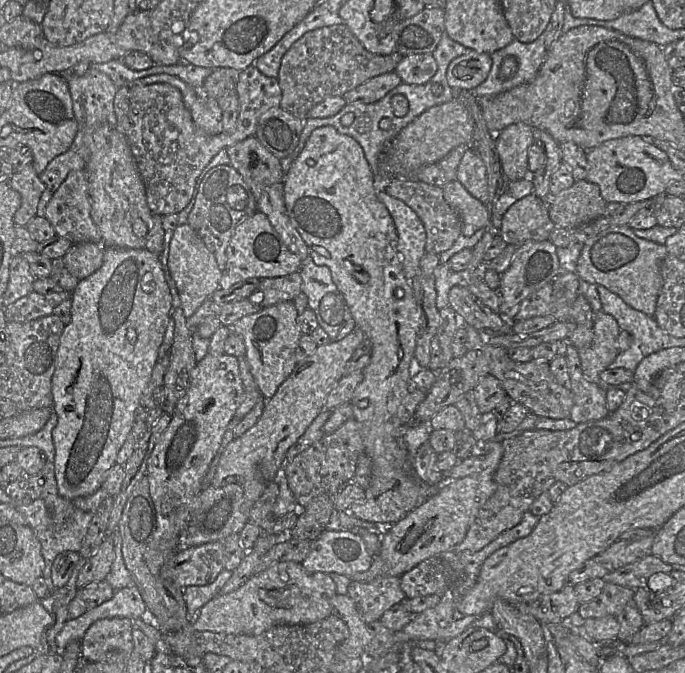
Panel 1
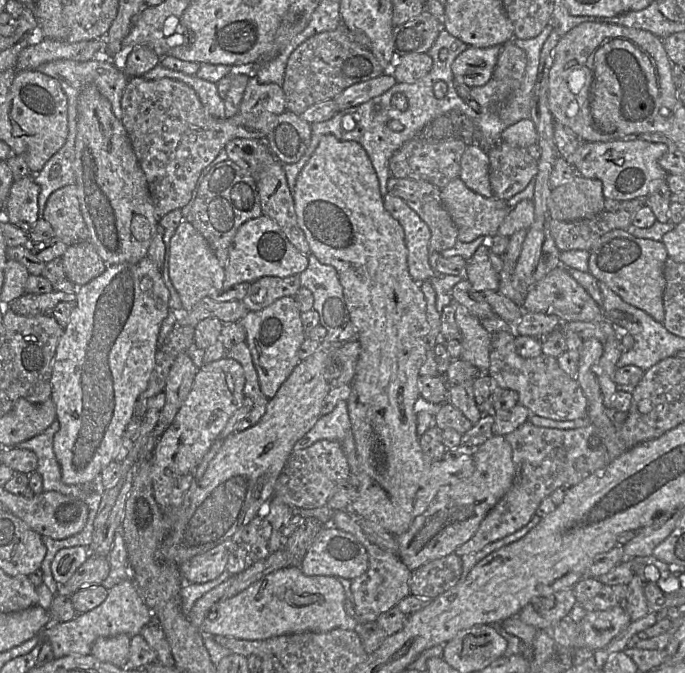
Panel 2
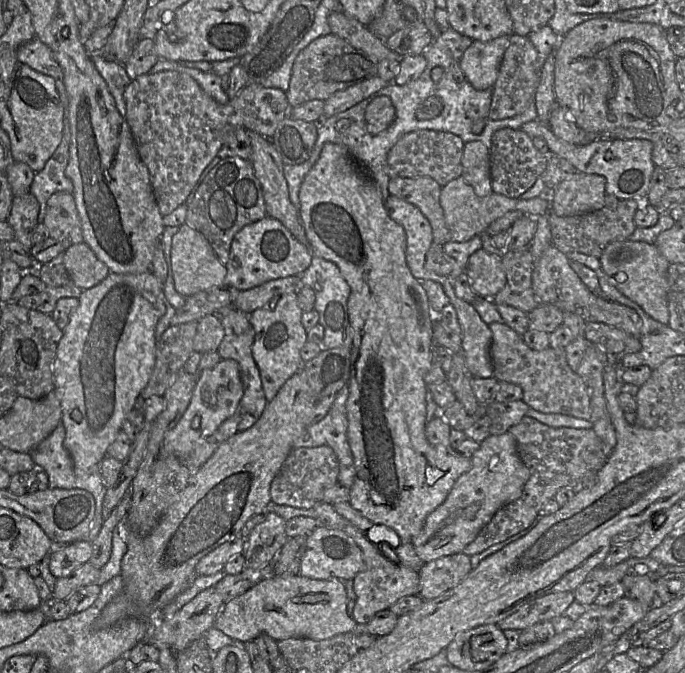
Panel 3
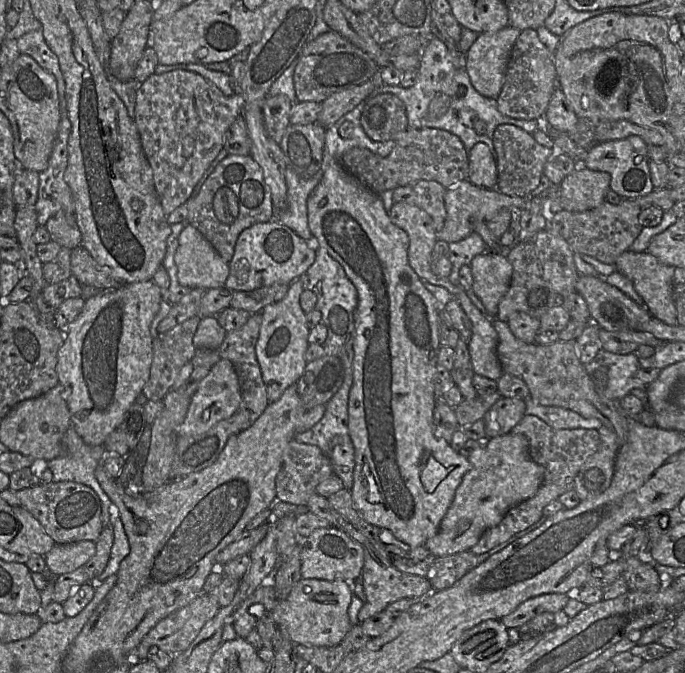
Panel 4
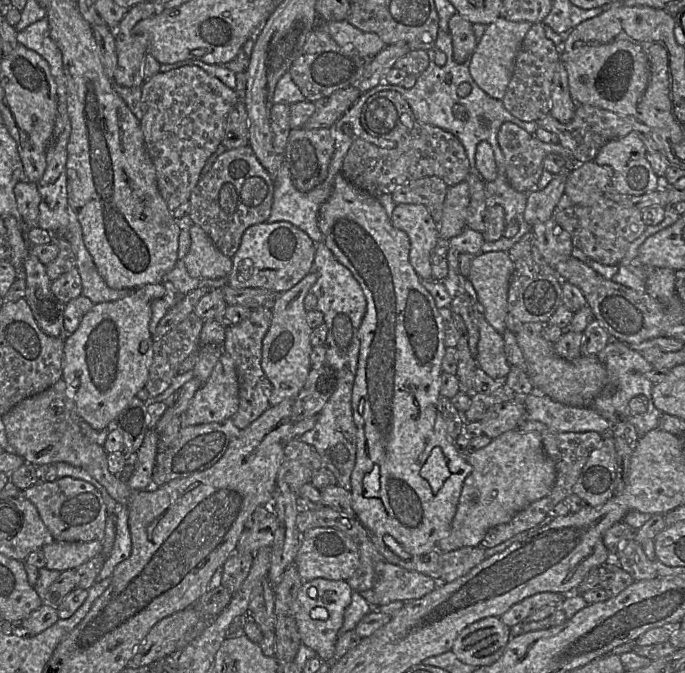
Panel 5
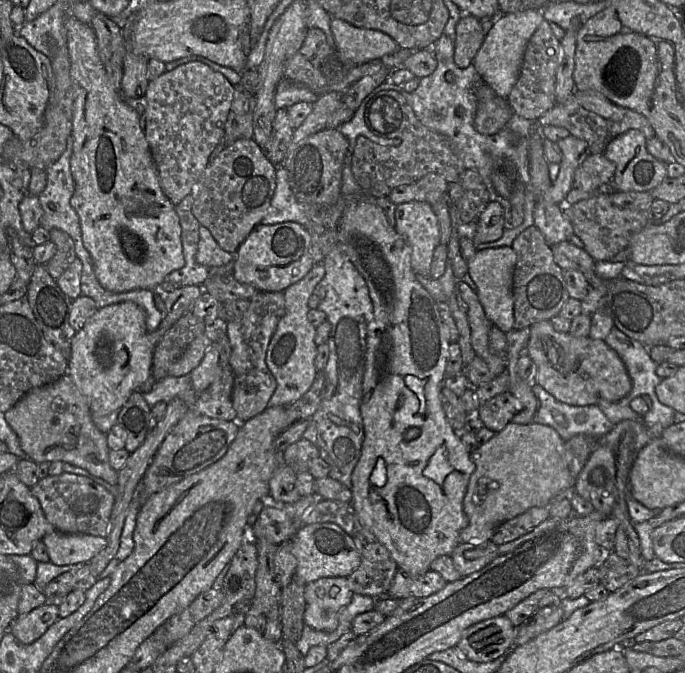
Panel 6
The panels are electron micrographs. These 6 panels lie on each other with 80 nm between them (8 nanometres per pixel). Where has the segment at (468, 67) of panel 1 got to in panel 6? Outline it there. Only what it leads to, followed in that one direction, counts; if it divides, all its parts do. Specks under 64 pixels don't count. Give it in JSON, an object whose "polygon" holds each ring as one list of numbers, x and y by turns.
{"polygon":[[536,9,502,14,497,16,492,28,485,35,472,65,481,80,490,86,498,96,507,98,511,92,519,76,527,43,543,20,542,10]]}

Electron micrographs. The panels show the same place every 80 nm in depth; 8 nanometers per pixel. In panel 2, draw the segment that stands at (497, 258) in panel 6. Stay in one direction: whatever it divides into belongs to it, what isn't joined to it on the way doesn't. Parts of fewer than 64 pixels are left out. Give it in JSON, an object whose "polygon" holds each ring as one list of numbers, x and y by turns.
{"polygon":[[484,242,467,261,464,271,472,288,480,293,485,291,497,291,500,284,499,274,495,272,489,259,489,244]]}

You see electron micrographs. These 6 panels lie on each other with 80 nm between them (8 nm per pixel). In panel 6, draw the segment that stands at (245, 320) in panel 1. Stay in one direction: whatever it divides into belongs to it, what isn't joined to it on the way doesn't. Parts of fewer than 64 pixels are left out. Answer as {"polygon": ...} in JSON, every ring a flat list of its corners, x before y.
{"polygon":[[315,263,301,280,283,291,285,314,276,326,265,357,265,363,276,380,276,388,269,400,269,407,286,407,298,400,308,391,317,375,318,370,314,365,317,354,317,345,314,342,316,331,308,321,307,313,309,311,308,300,324,274,323,263]]}

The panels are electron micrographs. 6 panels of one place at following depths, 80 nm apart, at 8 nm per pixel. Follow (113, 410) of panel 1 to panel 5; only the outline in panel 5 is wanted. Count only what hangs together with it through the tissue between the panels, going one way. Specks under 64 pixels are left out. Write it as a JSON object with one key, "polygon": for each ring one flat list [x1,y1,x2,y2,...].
{"polygon":[[161,283,147,284,119,300,94,304,84,315,79,327,64,341,62,379,69,387,80,418,93,429,110,429,125,407,145,387,153,362,153,339,149,330,151,303,162,299,165,288]]}

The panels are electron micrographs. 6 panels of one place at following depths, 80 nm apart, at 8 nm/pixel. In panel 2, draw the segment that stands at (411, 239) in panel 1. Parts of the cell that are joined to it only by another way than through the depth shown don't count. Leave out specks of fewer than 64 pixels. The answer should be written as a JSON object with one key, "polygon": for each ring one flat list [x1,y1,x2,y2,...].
{"polygon":[[386,194,383,203,404,230,408,271,412,279,422,282,434,278,437,273,431,269,428,260,431,237,428,225,400,197]]}

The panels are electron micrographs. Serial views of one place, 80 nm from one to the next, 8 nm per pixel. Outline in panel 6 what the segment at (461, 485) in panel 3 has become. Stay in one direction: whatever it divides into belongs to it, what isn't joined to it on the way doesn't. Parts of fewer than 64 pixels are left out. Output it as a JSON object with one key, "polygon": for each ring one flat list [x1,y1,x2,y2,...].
{"polygon":[[510,422,471,453,475,464,463,499,468,523,459,533,460,543,490,540,497,527,533,507,542,507,564,493,574,493,576,479,566,462,565,441,550,426]]}

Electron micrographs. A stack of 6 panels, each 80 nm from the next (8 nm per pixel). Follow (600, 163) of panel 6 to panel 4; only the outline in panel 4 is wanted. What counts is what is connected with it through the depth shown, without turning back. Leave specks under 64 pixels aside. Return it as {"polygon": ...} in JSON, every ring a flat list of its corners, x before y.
{"polygon":[[578,166,558,186,558,206,572,212,584,212,600,206,610,190,607,172]]}

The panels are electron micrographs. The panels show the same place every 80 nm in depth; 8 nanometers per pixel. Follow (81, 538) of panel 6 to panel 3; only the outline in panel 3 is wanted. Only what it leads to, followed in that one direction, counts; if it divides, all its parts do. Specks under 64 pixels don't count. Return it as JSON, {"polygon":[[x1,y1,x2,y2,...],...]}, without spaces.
{"polygon":[[77,541,50,555,50,571,58,579,71,575,84,563,89,562,92,555,92,542]]}

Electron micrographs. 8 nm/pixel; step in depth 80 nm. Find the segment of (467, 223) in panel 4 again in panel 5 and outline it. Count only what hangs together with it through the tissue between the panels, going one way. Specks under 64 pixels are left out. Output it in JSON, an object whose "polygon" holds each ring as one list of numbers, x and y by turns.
{"polygon":[[464,180,448,187,443,217,439,223,439,237,450,240,466,228,466,213,470,202,469,185]]}

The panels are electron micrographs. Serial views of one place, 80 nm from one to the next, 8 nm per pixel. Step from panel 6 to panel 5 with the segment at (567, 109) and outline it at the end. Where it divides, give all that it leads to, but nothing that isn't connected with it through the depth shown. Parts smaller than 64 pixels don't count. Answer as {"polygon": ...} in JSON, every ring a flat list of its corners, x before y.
{"polygon":[[576,105,574,117,568,123,561,123,550,114,547,114,538,121,538,125,554,133,558,137,558,143,572,153,578,164,594,160,607,142,625,137,631,132,636,132,647,151,659,151,659,138,649,126,640,122,634,116,621,115,594,106]]}

